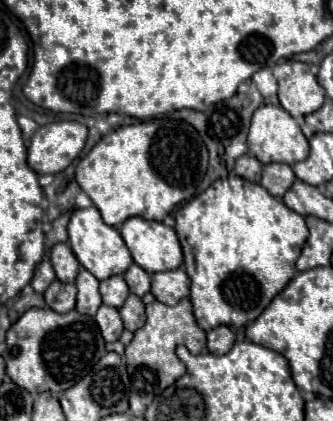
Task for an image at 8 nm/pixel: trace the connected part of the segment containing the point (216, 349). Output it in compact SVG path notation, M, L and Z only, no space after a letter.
M220 325L208 331L208 351L214 355L224 355L234 345L234 329L228 325Z

